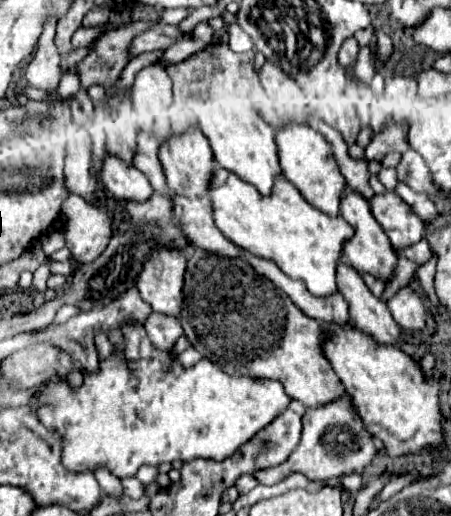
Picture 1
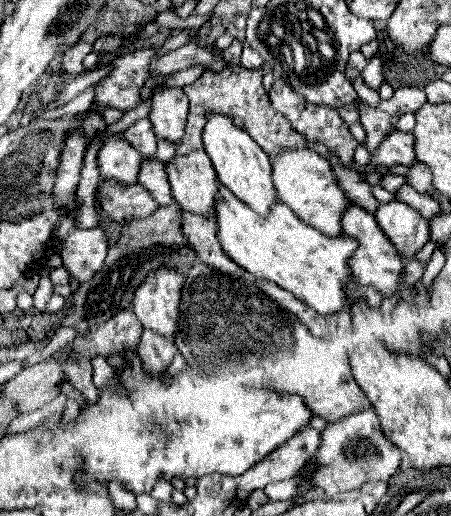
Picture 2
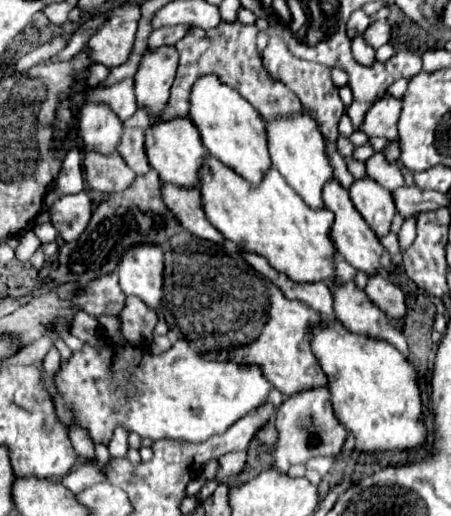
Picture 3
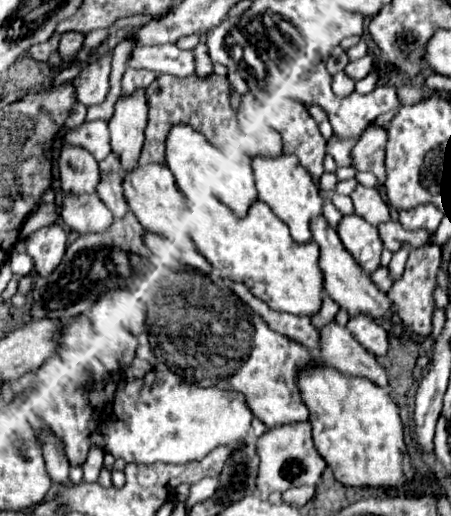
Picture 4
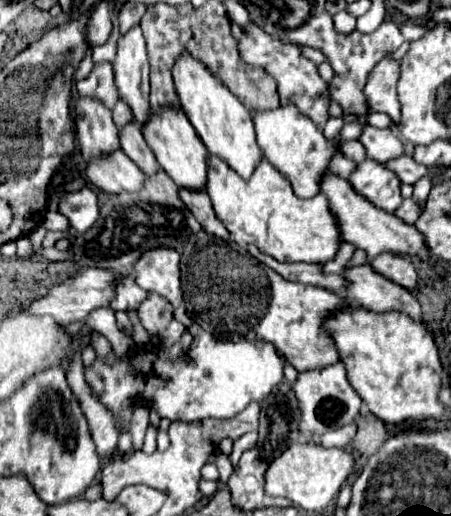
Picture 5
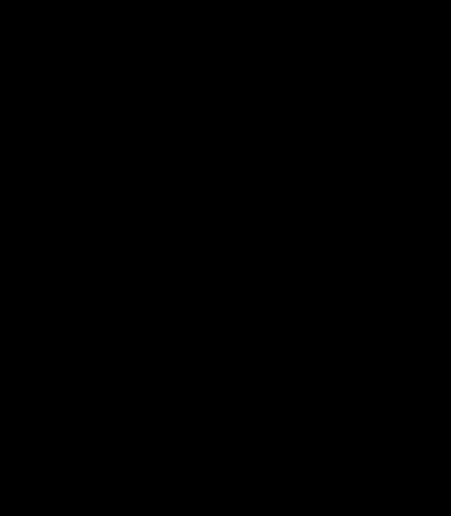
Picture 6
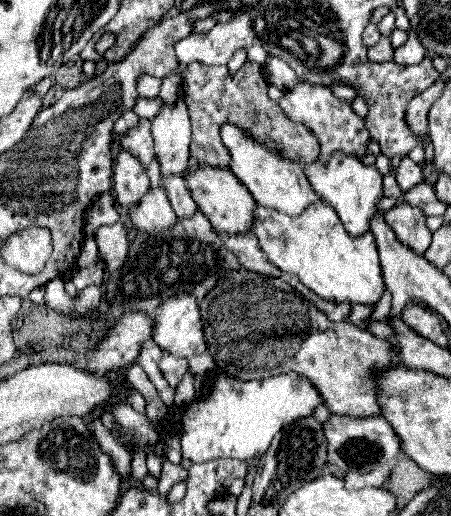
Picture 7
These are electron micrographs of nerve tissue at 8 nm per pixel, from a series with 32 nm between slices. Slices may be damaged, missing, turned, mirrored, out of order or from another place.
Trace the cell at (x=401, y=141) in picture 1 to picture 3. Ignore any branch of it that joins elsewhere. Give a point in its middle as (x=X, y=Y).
(x=382, y=119)

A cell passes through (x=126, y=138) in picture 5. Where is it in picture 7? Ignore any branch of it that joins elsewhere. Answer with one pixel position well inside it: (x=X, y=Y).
(x=180, y=194)

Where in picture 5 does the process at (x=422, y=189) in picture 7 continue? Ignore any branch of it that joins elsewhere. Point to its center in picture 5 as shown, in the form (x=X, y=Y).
(x=408, y=169)

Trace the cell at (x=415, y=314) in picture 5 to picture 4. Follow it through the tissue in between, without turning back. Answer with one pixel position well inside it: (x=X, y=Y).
(x=339, y=350)

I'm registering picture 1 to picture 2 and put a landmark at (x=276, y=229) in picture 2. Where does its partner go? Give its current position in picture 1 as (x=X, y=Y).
(x=282, y=209)

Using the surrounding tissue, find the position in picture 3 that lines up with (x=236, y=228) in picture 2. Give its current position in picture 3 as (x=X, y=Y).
(x=217, y=193)

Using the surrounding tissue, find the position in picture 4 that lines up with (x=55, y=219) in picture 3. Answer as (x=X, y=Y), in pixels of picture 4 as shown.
(x=28, y=252)

